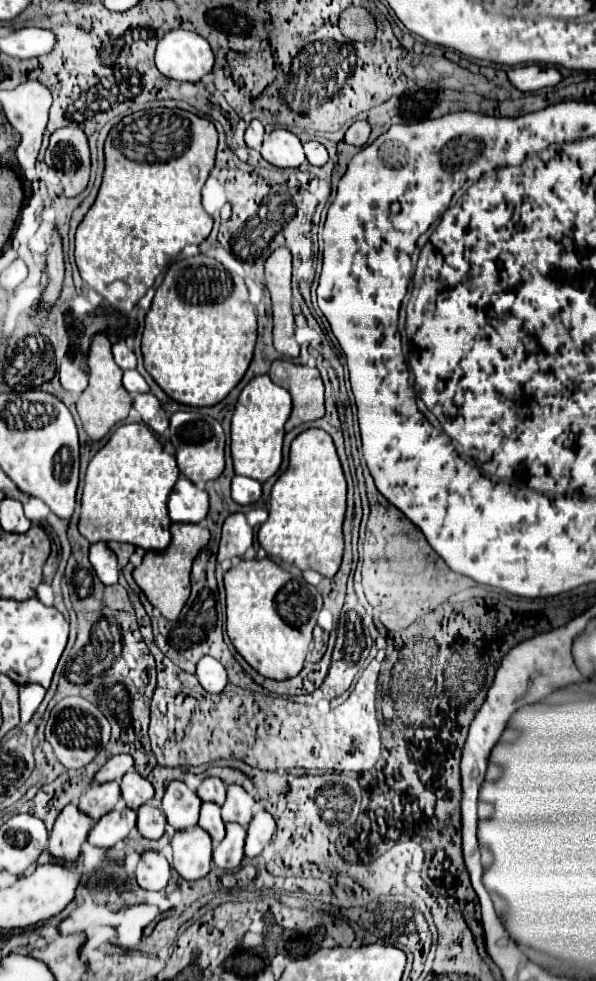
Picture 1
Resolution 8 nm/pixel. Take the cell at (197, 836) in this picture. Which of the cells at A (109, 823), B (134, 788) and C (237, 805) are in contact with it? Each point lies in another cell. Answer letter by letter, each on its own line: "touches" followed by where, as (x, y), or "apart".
A: apart
B: apart
C: apart

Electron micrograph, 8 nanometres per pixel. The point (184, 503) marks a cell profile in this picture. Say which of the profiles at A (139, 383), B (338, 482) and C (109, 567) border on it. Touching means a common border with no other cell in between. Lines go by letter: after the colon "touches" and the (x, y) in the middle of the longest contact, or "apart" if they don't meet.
A: apart
B: apart
C: apart

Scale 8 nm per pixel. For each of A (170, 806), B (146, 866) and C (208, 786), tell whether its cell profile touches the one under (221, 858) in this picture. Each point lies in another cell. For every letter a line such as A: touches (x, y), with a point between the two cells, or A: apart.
A: apart
B: apart
C: apart

